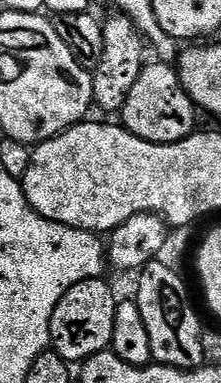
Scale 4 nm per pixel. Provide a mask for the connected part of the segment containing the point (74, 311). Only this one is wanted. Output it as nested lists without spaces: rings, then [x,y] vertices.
[[[104,277],[83,280],[75,284],[59,300],[51,316],[49,345],[51,350],[68,364],[86,362],[91,356],[110,349],[115,332],[115,312],[118,299],[112,295],[110,283]]]

